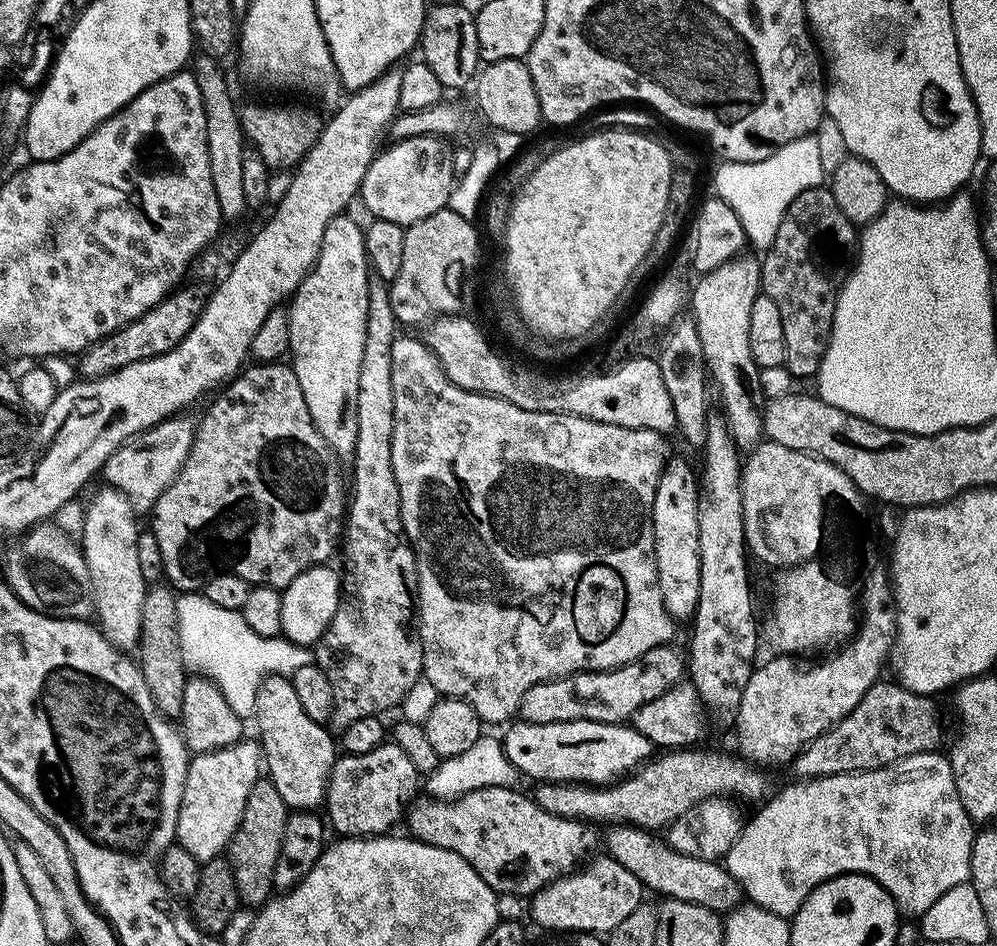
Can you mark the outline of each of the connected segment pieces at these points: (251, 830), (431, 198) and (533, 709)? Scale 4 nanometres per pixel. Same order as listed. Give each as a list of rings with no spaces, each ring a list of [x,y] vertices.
[[[267,778],[257,780],[250,790],[248,805],[244,807],[240,819],[240,828],[232,835],[226,849],[226,858],[232,863],[240,898],[245,905],[263,905],[273,895],[274,866],[280,861],[282,834],[286,830],[289,815],[290,809],[286,802],[282,802],[282,794],[274,790],[272,781]]]
[[[415,136],[405,140],[397,140],[389,143],[389,148],[377,152],[366,174],[360,183],[359,199],[364,199],[364,204],[373,213],[377,220],[386,222],[398,222],[402,225],[410,225],[418,222],[422,218],[430,218],[438,210],[449,207],[448,200],[454,185],[454,175],[452,172],[453,149],[447,148],[445,141],[438,136]]]
[[[676,646],[655,648],[621,668],[605,672],[576,672],[573,676],[538,682],[522,694],[518,716],[531,724],[575,720],[589,720],[598,726],[620,724],[623,720],[625,723],[631,721],[634,713],[646,706],[646,702],[658,698],[658,694],[666,694],[666,690],[681,683],[685,676],[686,660],[681,649],[679,652]]]

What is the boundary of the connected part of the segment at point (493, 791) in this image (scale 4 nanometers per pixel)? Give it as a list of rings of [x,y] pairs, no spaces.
[[[490,786],[470,790],[456,799],[425,799],[417,798],[408,805],[406,825],[416,835],[413,837],[419,843],[445,848],[466,858],[466,862],[470,862],[470,866],[478,870],[478,874],[497,894],[509,892],[512,896],[531,898],[541,892],[551,880],[576,871],[589,859],[590,854],[597,851],[598,832],[596,836],[592,829],[595,827],[591,823],[582,819],[567,820],[564,816],[550,814],[531,795],[523,796],[515,787]]]

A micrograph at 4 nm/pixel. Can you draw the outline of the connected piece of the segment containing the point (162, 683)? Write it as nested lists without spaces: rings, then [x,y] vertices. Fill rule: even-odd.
[[[157,584],[149,587],[143,600],[140,642],[136,652],[140,672],[151,697],[154,698],[156,708],[172,720],[180,716],[183,688],[188,679],[188,667],[184,663],[178,634],[176,597],[175,591],[169,585]]]

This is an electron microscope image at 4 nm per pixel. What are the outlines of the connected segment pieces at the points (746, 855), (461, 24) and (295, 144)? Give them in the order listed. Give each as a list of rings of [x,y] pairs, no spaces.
[[[939,751],[923,752],[914,754],[910,758],[900,760],[897,764],[890,765],[889,768],[879,768],[873,772],[847,772],[837,776],[819,776],[816,780],[804,780],[792,784],[789,788],[784,788],[776,797],[773,795],[767,801],[768,808],[764,808],[752,821],[743,825],[740,836],[736,839],[734,846],[728,851],[726,867],[744,889],[747,899],[758,905],[760,908],[770,910],[779,916],[790,918],[795,912],[800,911],[802,902],[812,893],[822,882],[832,880],[835,876],[846,876],[849,874],[863,874],[871,876],[892,895],[896,902],[897,909],[901,913],[909,912],[916,918],[923,917],[954,886],[969,883],[972,875],[972,842],[974,839],[974,821],[968,817],[967,810],[964,809],[962,798],[958,794],[958,786],[954,782],[952,764],[948,761],[947,755]]]
[[[436,4],[433,8],[431,5],[424,14],[418,52],[424,55],[421,56],[422,63],[434,70],[444,89],[464,88],[467,84],[469,87],[475,81],[482,64],[475,11],[464,4]]]
[[[248,104],[239,109],[239,114],[247,143],[272,170],[295,169],[325,126],[325,121],[320,120],[314,109],[303,108],[300,104]]]

